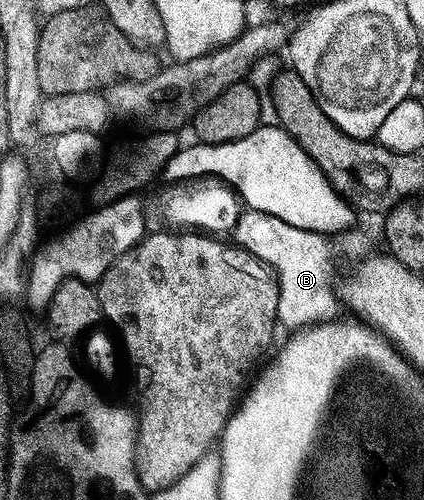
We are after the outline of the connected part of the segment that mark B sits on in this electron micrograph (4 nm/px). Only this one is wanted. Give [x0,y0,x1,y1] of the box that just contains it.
[232,209,336,325]

